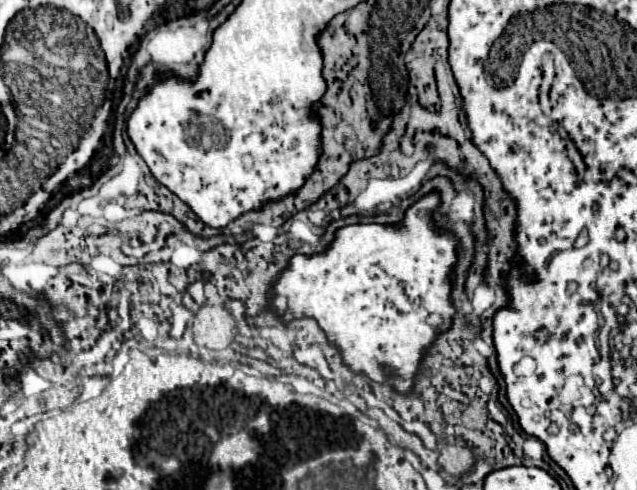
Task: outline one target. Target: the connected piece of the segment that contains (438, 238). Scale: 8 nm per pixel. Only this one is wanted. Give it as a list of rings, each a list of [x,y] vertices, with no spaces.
[[[436,194],[422,198],[408,208],[404,222],[398,226],[354,224],[340,228],[334,244],[326,252],[314,256],[292,256],[290,266],[282,272],[272,290],[274,294],[288,298],[284,320],[302,316],[314,318],[326,332],[328,340],[340,348],[344,362],[354,372],[364,372],[374,382],[386,382],[398,392],[408,392],[412,388],[424,348],[434,342],[436,334],[448,326],[448,320],[452,320],[452,314],[456,312],[450,302],[450,274],[456,264],[456,238],[452,232],[440,230],[430,220],[430,212],[436,210],[438,202]]]

